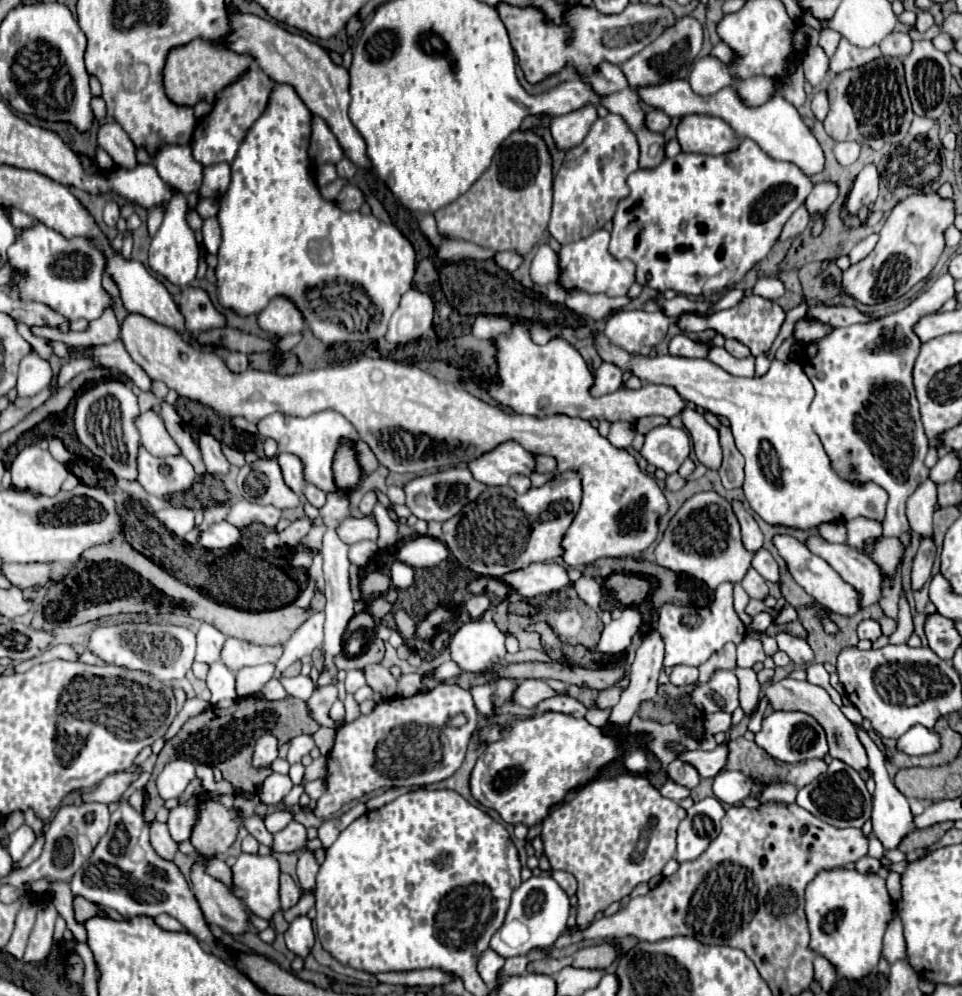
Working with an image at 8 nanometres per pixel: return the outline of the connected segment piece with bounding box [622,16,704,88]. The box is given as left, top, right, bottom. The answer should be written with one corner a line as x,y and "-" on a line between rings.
694,16
676,18
676,22
668,26
654,42
650,42
644,50
640,50
622,64
622,72
626,74
628,84
636,88
648,84
662,84
676,78
688,78
690,68
702,48
702,36
704,36
704,28

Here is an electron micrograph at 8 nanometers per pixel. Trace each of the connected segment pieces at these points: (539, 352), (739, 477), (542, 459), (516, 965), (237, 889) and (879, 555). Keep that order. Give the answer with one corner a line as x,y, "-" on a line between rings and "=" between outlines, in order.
512,322
508,334
494,336
492,342
496,346
496,372
490,376
472,376
472,382
478,388
488,390
488,394
504,408
510,408
516,414
548,418
556,414
564,414
570,418
584,420
610,420
610,422
636,422
644,416
676,416
682,412
686,402
676,394
674,388
644,384
640,390
628,390
620,386
616,394
592,396
590,390
594,386
594,378
586,368
580,352
566,342
560,334
554,336
548,344
540,346
532,340
534,322
=
712,412
704,414
706,422
710,426
714,426
720,434
720,446
722,446
722,466
720,466
720,478
724,488
740,488
744,482
744,458
740,456
740,452
734,446
734,438
728,426
724,426
720,422
720,418
=
536,454
534,458
536,458
536,472
538,472
538,474
552,474
552,472
556,470
556,466
558,466
556,458
552,458
552,456
=
528,956
506,958
506,964
504,964
502,972
506,976
522,976
522,974
526,974
526,964
528,964
=
240,854
232,866
232,892
260,918
272,920
280,912
280,864
272,854
=
880,538
876,542
876,548
872,550
872,560
876,560
876,564
880,564
880,570
888,576
894,574
896,564
900,562
904,554
904,546
900,544
900,540
896,538

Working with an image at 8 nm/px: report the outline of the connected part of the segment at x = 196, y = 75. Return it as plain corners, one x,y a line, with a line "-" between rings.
196,38
188,44
182,44
170,50
166,58
166,66
162,70
166,96
174,104
184,104
184,106
194,106
200,100
206,100
212,104
216,98
216,92
232,84
242,72
248,70
250,64
252,64
250,56
240,56
236,52
230,52
220,42

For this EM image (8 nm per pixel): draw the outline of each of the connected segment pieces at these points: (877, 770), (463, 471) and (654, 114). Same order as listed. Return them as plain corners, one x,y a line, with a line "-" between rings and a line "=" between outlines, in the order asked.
858,724
856,726
858,730
858,738
862,742
862,746
866,748
866,754
868,754
868,760
870,760
870,766
868,770
872,772
872,778
876,782
876,792
874,792
874,810
872,810
872,834
882,842
884,850
896,850
900,846
900,842
912,834
916,830
916,824
914,824
914,814
910,812
910,804
908,800
898,792
898,788
894,786
892,778
888,776
886,772
886,764
884,764
884,754
880,752
880,748
874,744
874,740
868,736
868,732
=
448,468
448,470
440,470
434,474
426,474
426,476
418,476
414,480
410,480
408,484
404,484
404,492
406,492
406,506
410,508
410,512
414,516
418,516
420,520
438,520
444,522
448,518
452,518
456,512
460,512
460,508
464,508
464,504
468,504
468,500
474,500
486,486
480,484
478,480
474,480
474,476
470,474
468,468
=
652,110
652,112
646,112
644,124
652,132
662,132
670,124
670,118
664,116
664,112
660,112
660,110

